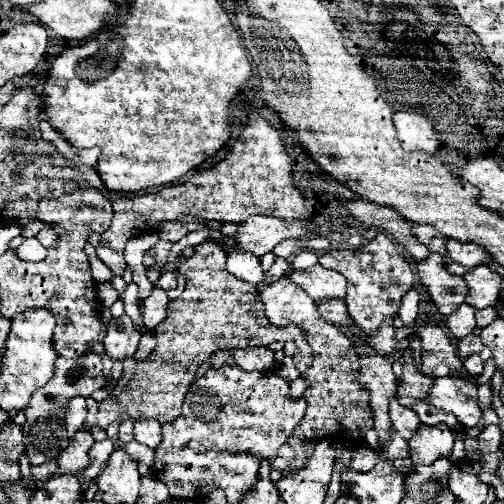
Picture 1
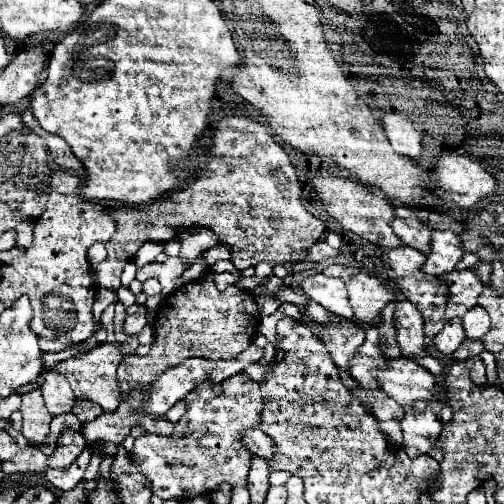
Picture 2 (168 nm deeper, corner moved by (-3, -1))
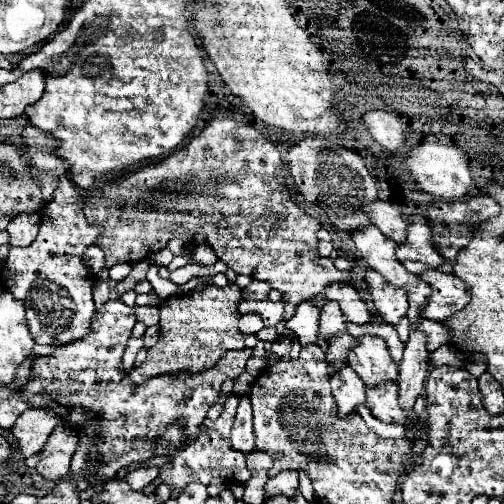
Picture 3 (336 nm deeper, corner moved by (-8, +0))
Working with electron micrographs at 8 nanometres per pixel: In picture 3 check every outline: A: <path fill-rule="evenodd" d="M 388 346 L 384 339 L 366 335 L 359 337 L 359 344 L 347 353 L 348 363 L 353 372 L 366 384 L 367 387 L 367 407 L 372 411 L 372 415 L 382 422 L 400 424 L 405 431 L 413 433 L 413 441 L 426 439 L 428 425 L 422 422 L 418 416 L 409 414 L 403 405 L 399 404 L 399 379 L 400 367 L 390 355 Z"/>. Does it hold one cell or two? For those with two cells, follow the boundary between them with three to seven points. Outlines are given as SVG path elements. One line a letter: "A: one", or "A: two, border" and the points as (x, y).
A: two, border (396, 383), (386, 382), (380, 386), (367, 388)

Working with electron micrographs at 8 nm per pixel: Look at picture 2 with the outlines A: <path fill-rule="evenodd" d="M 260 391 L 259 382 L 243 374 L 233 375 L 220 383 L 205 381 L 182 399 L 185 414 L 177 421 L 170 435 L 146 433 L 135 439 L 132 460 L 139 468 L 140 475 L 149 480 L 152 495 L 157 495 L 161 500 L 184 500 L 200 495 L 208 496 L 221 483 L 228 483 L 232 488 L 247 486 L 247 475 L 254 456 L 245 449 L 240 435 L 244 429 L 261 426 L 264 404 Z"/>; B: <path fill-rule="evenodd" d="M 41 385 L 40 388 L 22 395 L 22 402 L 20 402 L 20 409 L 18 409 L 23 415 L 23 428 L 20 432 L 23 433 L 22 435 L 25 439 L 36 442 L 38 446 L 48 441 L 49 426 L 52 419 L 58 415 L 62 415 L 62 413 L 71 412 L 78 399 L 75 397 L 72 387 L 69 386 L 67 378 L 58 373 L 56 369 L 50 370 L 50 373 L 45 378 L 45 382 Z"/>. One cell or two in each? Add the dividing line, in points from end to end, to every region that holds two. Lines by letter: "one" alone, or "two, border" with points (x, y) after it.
A: one
B: two, border (40, 387), (44, 405), (53, 417)

